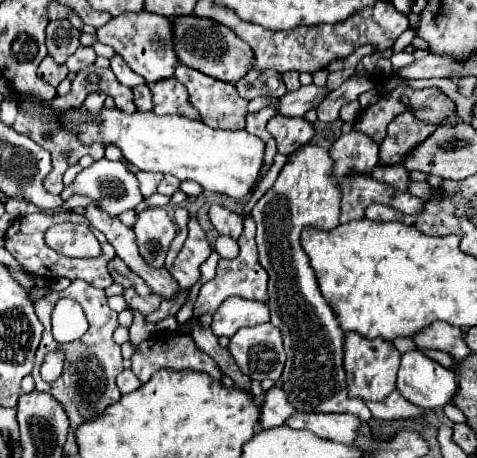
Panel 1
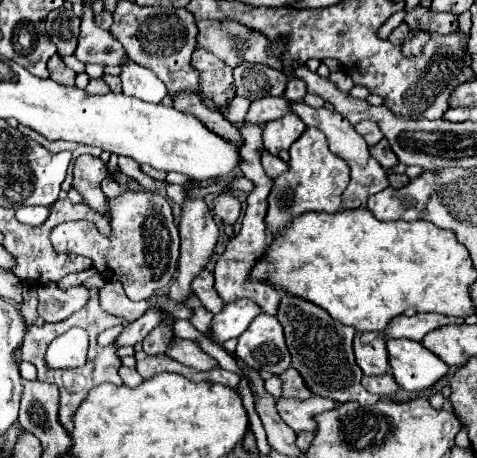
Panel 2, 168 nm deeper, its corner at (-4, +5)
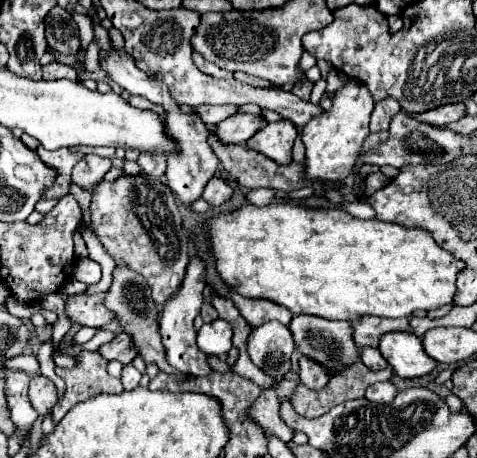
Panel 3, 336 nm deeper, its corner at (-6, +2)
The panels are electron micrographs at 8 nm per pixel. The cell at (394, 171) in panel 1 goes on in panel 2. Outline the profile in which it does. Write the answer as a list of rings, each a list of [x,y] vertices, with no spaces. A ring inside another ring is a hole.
[[[382,138],[376,146],[372,146],[372,148],[370,148],[370,154],[372,154],[372,158],[376,158],[378,164],[380,164],[382,168],[386,168],[386,170],[398,166],[398,158],[396,158],[394,152],[390,150],[386,138]]]

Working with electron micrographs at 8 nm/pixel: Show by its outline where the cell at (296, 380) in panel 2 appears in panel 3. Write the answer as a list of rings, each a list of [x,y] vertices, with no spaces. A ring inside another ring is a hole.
[[[304,355],[300,357],[300,381],[306,387],[322,389],[322,387],[328,385],[330,377],[332,377],[332,373],[324,365],[320,365],[320,363],[304,357]]]

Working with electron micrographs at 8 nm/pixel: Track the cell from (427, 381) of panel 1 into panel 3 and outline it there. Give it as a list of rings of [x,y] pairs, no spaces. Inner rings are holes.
[[[392,331],[382,335],[378,349],[390,367],[404,379],[422,377],[436,367],[436,361],[426,355],[420,337],[410,331]]]

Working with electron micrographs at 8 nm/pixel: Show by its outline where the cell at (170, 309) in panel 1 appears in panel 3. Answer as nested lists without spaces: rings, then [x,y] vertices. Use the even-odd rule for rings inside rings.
[[[118,333],[110,343],[104,343],[100,349],[98,349],[100,355],[104,355],[106,361],[120,361],[120,363],[132,363],[132,359],[138,355],[134,345],[132,345],[132,337],[128,333]]]

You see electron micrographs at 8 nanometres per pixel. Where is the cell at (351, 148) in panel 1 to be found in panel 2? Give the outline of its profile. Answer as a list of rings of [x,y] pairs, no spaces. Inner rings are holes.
[[[364,120],[364,122],[358,122],[354,128],[366,140],[368,146],[374,146],[374,144],[378,144],[382,140],[382,132],[380,132],[380,128],[374,122]]]

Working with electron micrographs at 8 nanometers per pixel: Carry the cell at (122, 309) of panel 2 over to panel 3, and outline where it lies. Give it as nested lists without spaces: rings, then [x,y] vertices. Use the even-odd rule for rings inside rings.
[[[104,293],[70,295],[64,301],[64,315],[84,327],[104,327],[114,319],[112,311],[104,307]]]

